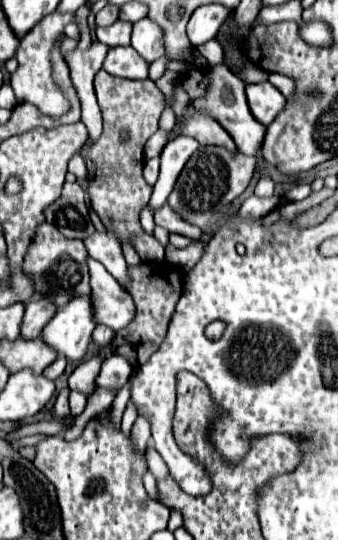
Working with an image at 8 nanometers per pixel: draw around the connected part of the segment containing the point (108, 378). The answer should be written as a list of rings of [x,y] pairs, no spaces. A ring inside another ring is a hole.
[[[110,356],[104,364],[102,370],[96,378],[96,388],[106,388],[106,390],[120,390],[132,374],[132,366],[120,358],[120,356]]]

